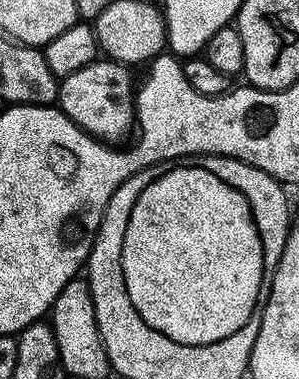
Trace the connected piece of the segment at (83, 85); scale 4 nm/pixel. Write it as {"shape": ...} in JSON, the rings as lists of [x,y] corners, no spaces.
{"shape":[[[98,60],[79,66],[72,70],[67,77],[60,79],[57,87],[56,105],[80,130],[86,130],[94,138],[102,140],[117,140],[129,129],[135,126],[135,89],[133,90],[133,78],[130,67],[112,60]]]}

